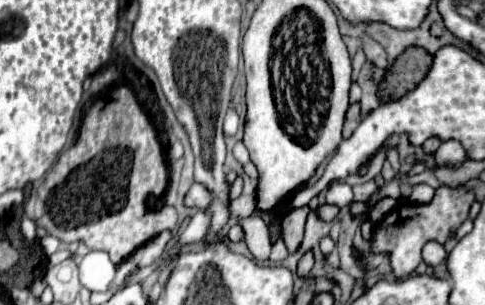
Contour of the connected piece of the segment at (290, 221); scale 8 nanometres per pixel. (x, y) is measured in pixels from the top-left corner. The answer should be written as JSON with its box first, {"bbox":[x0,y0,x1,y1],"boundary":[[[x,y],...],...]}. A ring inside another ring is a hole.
{"bbox":[281,207,309,253],"boundary":[[[301,207],[301,209],[291,209],[283,217],[281,229],[283,229],[283,241],[285,241],[289,253],[295,253],[303,241],[307,215],[309,215],[309,207]]]}

